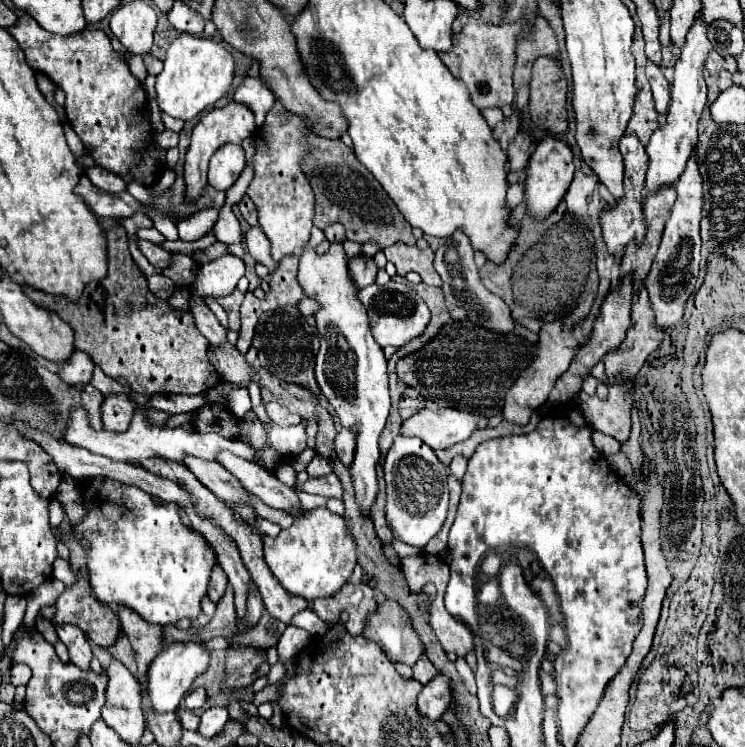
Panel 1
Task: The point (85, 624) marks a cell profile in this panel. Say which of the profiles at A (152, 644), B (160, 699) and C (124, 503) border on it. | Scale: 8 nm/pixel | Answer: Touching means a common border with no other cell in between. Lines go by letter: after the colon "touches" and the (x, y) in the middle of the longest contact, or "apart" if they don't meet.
A: touches (119, 618)
B: apart
C: touches (94, 594)

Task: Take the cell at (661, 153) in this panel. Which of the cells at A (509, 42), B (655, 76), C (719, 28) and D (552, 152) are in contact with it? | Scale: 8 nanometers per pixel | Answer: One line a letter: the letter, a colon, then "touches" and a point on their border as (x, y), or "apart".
A: apart
B: touches (669, 98)
C: touches (708, 37)
D: apart

